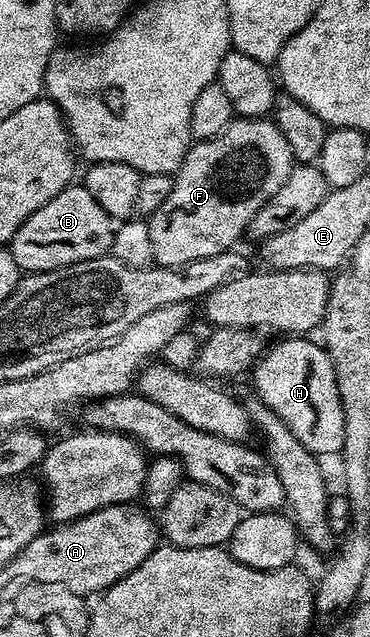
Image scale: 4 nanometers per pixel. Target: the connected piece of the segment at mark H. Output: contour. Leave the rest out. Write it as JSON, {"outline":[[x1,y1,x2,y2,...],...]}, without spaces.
{"outline":[[290,336,278,340,258,359,252,371,257,397,273,414,280,416,290,431,315,456,337,455,344,444,344,408,336,388,334,365,329,354,306,336]]}

